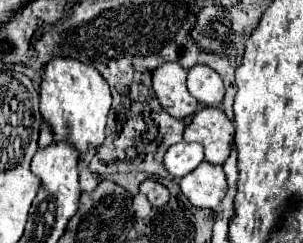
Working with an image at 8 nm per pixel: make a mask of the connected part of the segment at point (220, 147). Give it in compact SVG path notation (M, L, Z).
M204 107L194 115L184 131L184 141L198 141L204 145L204 155L208 163L222 165L230 151L234 139L234 125L218 107Z

